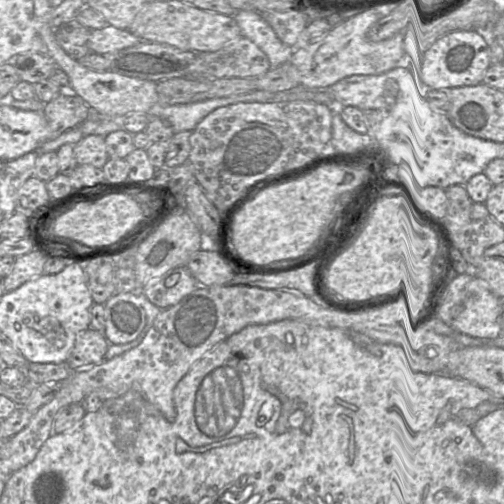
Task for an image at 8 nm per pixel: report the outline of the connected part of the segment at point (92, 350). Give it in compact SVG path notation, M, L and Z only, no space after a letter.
M88 328L78 333L66 362L75 370L96 366L105 360L109 346L102 332Z

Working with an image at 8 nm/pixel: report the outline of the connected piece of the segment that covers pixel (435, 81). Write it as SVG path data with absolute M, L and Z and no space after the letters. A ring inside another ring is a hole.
M413 27L404 31L404 51L416 68L421 81L430 89L448 90L475 86L483 82L492 65L490 47L485 38L474 30L459 30L443 35L424 54L421 54Z

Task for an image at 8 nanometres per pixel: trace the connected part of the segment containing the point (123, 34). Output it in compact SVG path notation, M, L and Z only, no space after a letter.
M108 25L104 28L90 31L88 48L90 52L104 55L132 47L140 41L141 39L129 30Z

